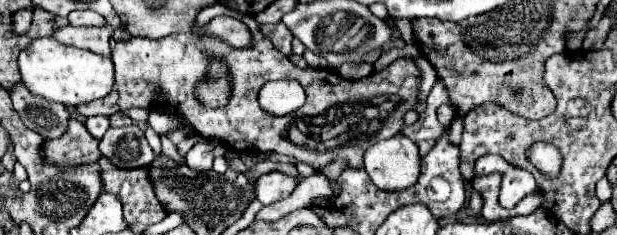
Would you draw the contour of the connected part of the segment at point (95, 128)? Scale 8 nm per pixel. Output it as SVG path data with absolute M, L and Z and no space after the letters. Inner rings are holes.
M91 116L91 118L87 118L85 126L99 140L107 132L107 128L109 128L109 118L107 116Z

